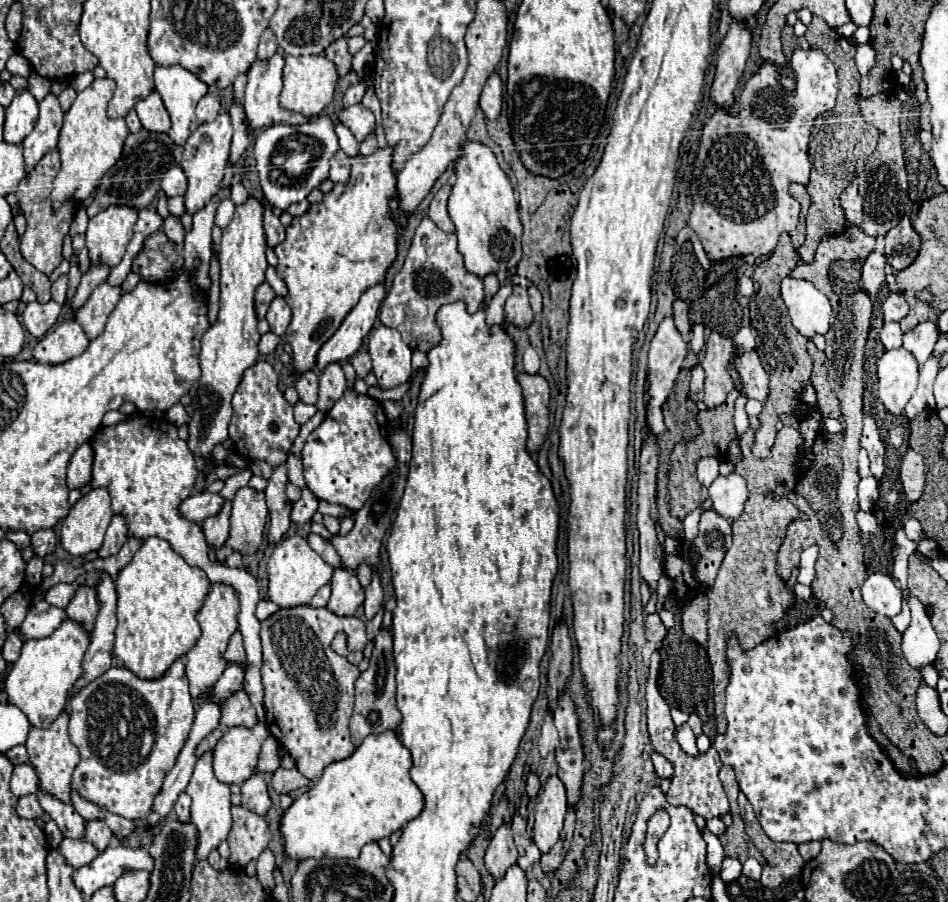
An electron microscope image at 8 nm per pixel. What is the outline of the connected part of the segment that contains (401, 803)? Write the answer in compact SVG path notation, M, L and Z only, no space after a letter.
M395 732L379 736L367 736L353 756L333 762L323 770L323 776L311 790L299 796L279 818L279 832L283 836L283 848L289 858L303 862L307 858L357 858L361 848L369 842L387 838L399 830L405 822L413 820L423 810L423 794L409 776L411 754L397 740Z

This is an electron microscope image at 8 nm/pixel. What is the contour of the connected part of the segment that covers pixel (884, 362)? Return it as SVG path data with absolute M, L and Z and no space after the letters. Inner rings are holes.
M903 346L887 350L877 362L879 400L891 414L901 414L917 388L919 366Z

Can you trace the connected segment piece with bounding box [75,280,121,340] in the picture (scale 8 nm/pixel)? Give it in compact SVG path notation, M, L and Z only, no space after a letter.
M105 280L93 290L89 300L75 312L75 320L81 324L89 340L97 338L103 332L105 322L113 312L113 308L117 306L119 298L121 298L121 286L111 286Z

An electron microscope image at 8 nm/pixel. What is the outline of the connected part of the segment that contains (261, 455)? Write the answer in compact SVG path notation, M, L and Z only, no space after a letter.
M265 360L255 362L245 370L243 380L233 396L233 418L229 424L229 438L247 462L263 460L271 468L283 464L299 434L299 424L293 420L293 406L283 398L277 386L277 374Z

